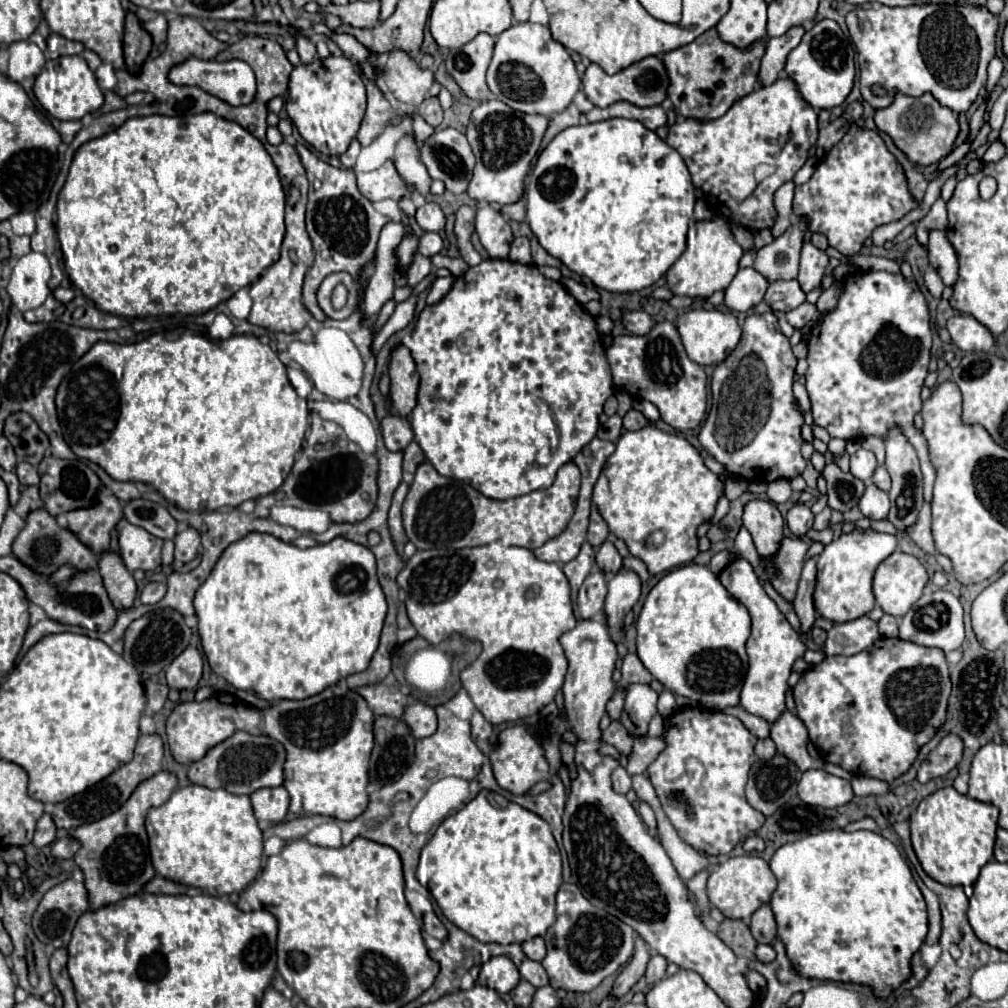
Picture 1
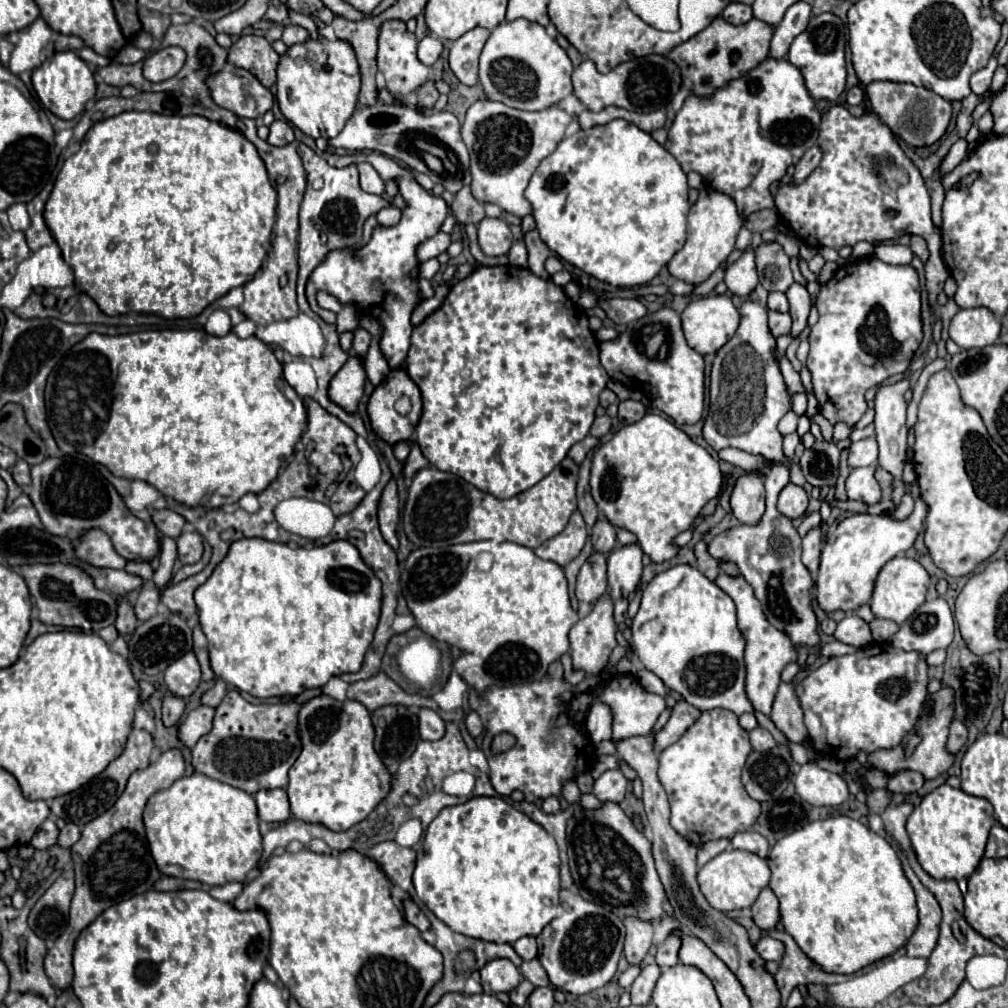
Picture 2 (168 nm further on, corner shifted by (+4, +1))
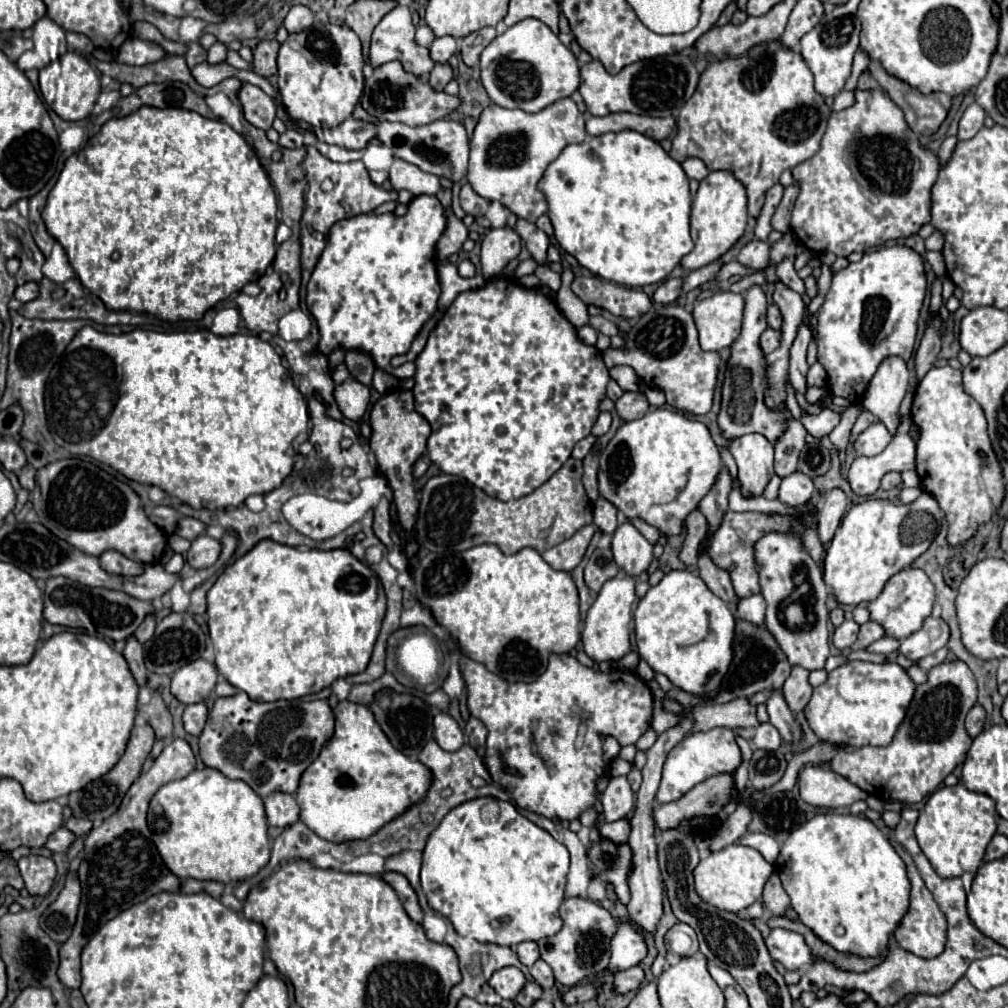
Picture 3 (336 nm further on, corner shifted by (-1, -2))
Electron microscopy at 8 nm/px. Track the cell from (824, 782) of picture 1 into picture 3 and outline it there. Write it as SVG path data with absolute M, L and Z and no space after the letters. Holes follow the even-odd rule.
M807 765L799 773L801 799L815 807L849 807L855 801L865 801L867 793L845 777L823 769L821 765Z

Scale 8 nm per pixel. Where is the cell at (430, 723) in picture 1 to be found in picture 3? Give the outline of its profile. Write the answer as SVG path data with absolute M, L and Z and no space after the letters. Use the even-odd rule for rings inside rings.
M435 715L433 719L435 725L435 741L439 743L441 749L445 751L457 751L465 743L465 735L457 721L449 715Z

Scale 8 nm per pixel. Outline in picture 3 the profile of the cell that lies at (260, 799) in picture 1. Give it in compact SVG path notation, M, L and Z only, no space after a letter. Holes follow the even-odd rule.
M271 793L265 799L265 811L269 825L275 827L289 827L299 819L299 805L293 795L289 793Z

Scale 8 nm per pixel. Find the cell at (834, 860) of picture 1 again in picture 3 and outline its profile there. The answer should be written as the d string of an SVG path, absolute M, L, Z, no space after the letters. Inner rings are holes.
M815 815L781 845L775 871L791 897L791 907L797 911L799 921L841 953L879 957L909 907L905 863L887 837L859 815ZM839 925L845 929L843 935L835 933Z

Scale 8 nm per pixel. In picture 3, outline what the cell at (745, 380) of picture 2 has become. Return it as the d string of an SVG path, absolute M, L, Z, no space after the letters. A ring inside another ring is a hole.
M751 285L747 295L745 295L743 329L741 329L741 335L737 337L737 341L731 345L731 359L729 359L727 373L725 373L723 403L721 403L721 413L719 413L719 427L723 429L725 437L729 437L729 439L745 435L745 433L761 433L771 443L775 443L777 437L781 435L781 431L785 429L783 421L787 417L791 417L787 409L783 413L777 413L777 411L769 411L765 407L765 403L763 403L765 357L763 357L763 353L759 349L759 335L767 329L765 313L767 313L765 291L759 285Z

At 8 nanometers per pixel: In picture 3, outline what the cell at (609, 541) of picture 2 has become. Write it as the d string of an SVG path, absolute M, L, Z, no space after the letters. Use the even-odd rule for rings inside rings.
M599 497L593 509L593 523L603 533L613 533L617 529L617 507L613 507L613 503L609 503L605 497Z

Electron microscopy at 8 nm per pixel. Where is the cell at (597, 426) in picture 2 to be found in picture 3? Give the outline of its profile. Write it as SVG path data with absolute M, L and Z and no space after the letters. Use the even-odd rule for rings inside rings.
M603 411L603 413L599 413L597 423L593 425L591 433L593 433L595 437L601 437L603 433L607 433L607 431L609 431L609 425L611 425L611 415L609 415L607 411Z

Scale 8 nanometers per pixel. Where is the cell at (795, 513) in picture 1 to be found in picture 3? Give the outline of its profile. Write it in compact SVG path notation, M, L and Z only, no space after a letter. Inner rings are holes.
M795 471L793 475L787 475L781 479L779 501L783 501L789 507L797 507L807 503L813 491L815 491L813 481L807 475L801 475L801 471Z

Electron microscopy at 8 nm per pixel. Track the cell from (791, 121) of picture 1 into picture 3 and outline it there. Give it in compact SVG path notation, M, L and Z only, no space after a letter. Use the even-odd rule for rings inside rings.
M781 41L759 43L753 45L745 57L727 57L707 65L707 69L701 73L697 91L681 107L671 157L677 161L683 161L685 157L699 157L707 167L713 167L713 171L717 171L715 167L727 167L733 171L735 177L747 185L749 215L757 217L761 213L767 189L779 181L779 175L785 169L811 159L819 151L829 115L831 109L815 91L813 73L809 71L801 53L785 47Z

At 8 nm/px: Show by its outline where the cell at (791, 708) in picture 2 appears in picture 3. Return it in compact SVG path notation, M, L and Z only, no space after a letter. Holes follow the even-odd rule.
M793 667L789 679L783 685L783 697L793 713L799 713L809 703L813 687L809 685L809 669L805 667Z

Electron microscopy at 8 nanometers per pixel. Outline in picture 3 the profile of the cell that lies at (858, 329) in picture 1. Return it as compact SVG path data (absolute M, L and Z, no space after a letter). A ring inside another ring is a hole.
M893 245L883 247L873 253L865 253L861 261L851 263L843 271L833 275L829 293L817 311L817 341L819 341L819 363L825 367L829 377L831 395L843 395L853 403L861 397L875 375L879 363L889 355L899 355L909 359L913 353L917 319L927 293L927 279L923 269L923 257L911 247Z

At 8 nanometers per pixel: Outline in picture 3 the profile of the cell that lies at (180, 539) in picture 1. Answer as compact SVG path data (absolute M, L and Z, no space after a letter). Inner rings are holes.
M201 535L191 543L191 549L187 551L187 563L195 569L203 569L203 567L211 567L221 553L221 541Z

